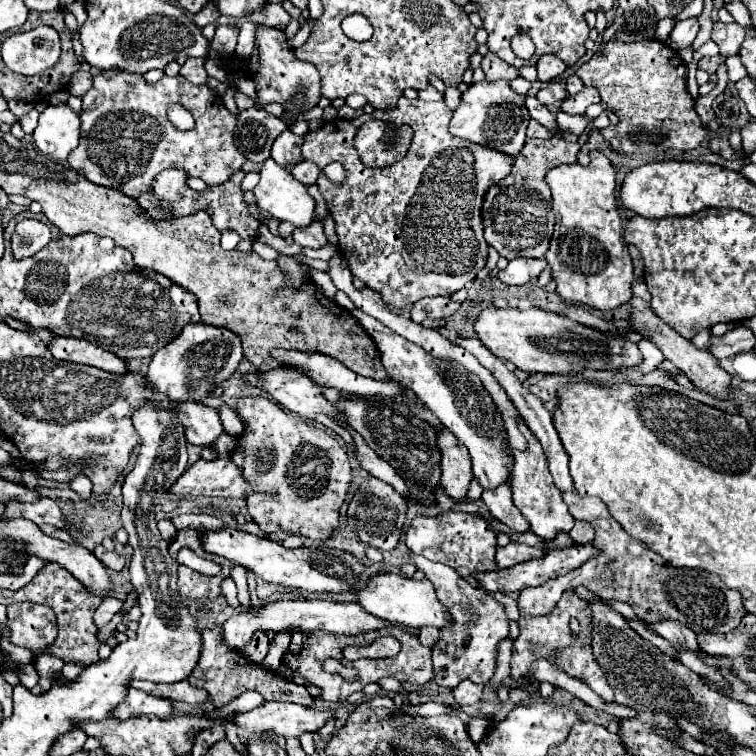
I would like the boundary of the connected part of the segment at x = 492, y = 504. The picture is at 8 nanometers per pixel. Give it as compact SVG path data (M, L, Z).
M500 485L494 491L484 491L482 501L486 509L504 525L510 527L512 533L524 533L530 529L530 523L522 517L518 507L512 503L512 491L508 485Z

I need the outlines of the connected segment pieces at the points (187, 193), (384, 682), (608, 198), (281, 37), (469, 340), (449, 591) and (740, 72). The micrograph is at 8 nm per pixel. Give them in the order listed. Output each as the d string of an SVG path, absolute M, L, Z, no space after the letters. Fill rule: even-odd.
M166 169L162 171L154 183L152 189L146 195L136 197L134 201L148 213L150 219L160 221L160 219L176 219L176 217L184 217L184 215L194 215L198 211L206 211L210 215L214 215L214 227L218 231L224 229L232 229L240 235L240 243L238 243L238 251L242 253L252 253L252 245L256 241L258 235L258 219L254 215L248 213L248 207L242 199L242 189L240 189L240 179L244 179L242 171L236 171L226 183L220 183L216 187L208 187L204 191L192 191L190 187L186 187L186 173L182 169ZM218 223L226 223L226 225L218 225Z
M382 677L380 681L378 681L378 685L380 685L380 689L384 689L384 691L388 691L388 693L399 693L404 701L404 704L410 704L409 694L401 688L401 683L398 683L396 679L392 679L392 677Z
M600 151L590 153L590 165L558 165L548 171L546 183L552 189L556 213L554 237L546 251L556 291L564 303L586 305L598 311L612 311L632 299L632 259L624 243L626 213L618 205L614 189L614 167Z
M258 27L256 29L256 49L260 57L260 67L252 73L252 81L256 87L256 107L264 109L268 103L286 105L286 101L294 99L298 91L304 89L306 95L306 111L310 111L320 101L320 75L312 63L298 61L294 57L294 49L290 47L286 35L272 27Z
M458 337L458 339L452 341L452 343L458 343L460 347L464 347L466 351L470 351L472 355L476 355L476 359L494 375L494 379L500 383L500 387L504 387L506 395L510 397L510 401L512 401L514 407L518 409L522 421L526 423L526 427L530 427L530 431L534 433L534 437L540 441L540 445L542 445L542 449L544 449L544 453L546 453L548 467L550 467L550 473L552 473L552 477L554 477L556 487L558 487L560 491L572 491L572 489L574 489L574 483L572 483L572 477L570 477L570 473L568 473L568 455L566 455L566 451L564 451L564 447L562 447L562 443L560 443L560 439L558 439L558 433L556 433L556 429L554 429L554 425L552 425L552 413L544 407L544 403L542 403L536 395L532 395L530 391L526 391L526 389L522 387L522 383L518 381L518 377L506 367L506 363L504 363L502 359L490 355L490 351L488 351L478 339L474 339L474 337Z
M414 553L410 557L412 563L418 567L418 571L422 571L426 579L434 583L440 603L446 605L446 611L450 611L450 619L454 619L454 627L442 627L440 637L432 647L434 681L444 689L454 689L464 679L470 679L476 685L486 685L494 675L498 643L508 637L510 629L504 607L490 593L472 587L448 565L430 561Z
M738 54L727 58L726 66L728 72L728 84L736 83L747 74L746 69L740 61L740 55Z

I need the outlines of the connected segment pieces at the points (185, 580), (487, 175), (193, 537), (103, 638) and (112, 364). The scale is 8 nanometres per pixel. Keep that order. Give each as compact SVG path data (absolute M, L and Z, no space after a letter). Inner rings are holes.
M226 561L218 575L202 575L188 567L178 567L178 591L190 599L216 599L220 595L220 581L230 575L232 563Z
M398 99L394 111L374 111L372 115L362 115L358 119L332 119L324 123L318 131L304 135L302 155L308 161L314 161L320 169L328 163L338 161L346 169L346 181L342 185L332 183L324 173L318 177L318 189L326 199L328 211L336 221L338 247L340 253L348 259L350 271L354 277L362 279L370 289L378 291L384 303L392 309L402 309L414 305L422 297L450 297L466 283L470 283L476 273L486 265L488 245L482 237L482 199L492 183L498 183L512 171L514 159L502 155L490 147L482 147L464 139L450 135L450 109L444 101L426 103L422 99ZM372 117L398 117L414 129L414 139L408 153L390 167L374 169L364 167L358 151L354 147L354 135L362 123Z
M184 529L184 531L178 531L176 539L170 543L170 557L176 559L176 553L178 553L182 547L192 549L196 555L200 555L200 557L204 557L204 559L216 561L216 555L208 555L208 553L202 549L200 531L198 531L198 529Z
M118 613L118 615L108 623L108 625L104 625L104 627L100 627L100 629L98 629L98 641L100 641L100 643L106 643L106 641L108 641L108 637L112 635L112 631L116 629L116 625L118 625L118 621L120 621L120 619L122 619L122 615Z
M54 337L48 343L48 349L56 359L62 359L62 361L92 365L92 367L98 367L98 369L104 369L104 371L116 373L116 375L126 373L126 363L120 357L116 357L110 351L104 351L102 347L92 345L90 341L86 343L84 339Z

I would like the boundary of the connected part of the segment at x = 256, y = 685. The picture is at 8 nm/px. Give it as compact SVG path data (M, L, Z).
M206 625L202 631L202 639L204 639L202 659L200 659L198 667L194 669L194 673L188 677L188 683L192 687L200 687L200 689L208 691L210 701L216 709L228 705L244 691L258 691L266 701L288 701L288 703L298 703L298 705L308 705L308 707L314 705L314 697L306 691L306 687L284 679L280 671L264 669L262 665L244 657L238 649L226 647L226 643L222 643L222 627L220 625Z

